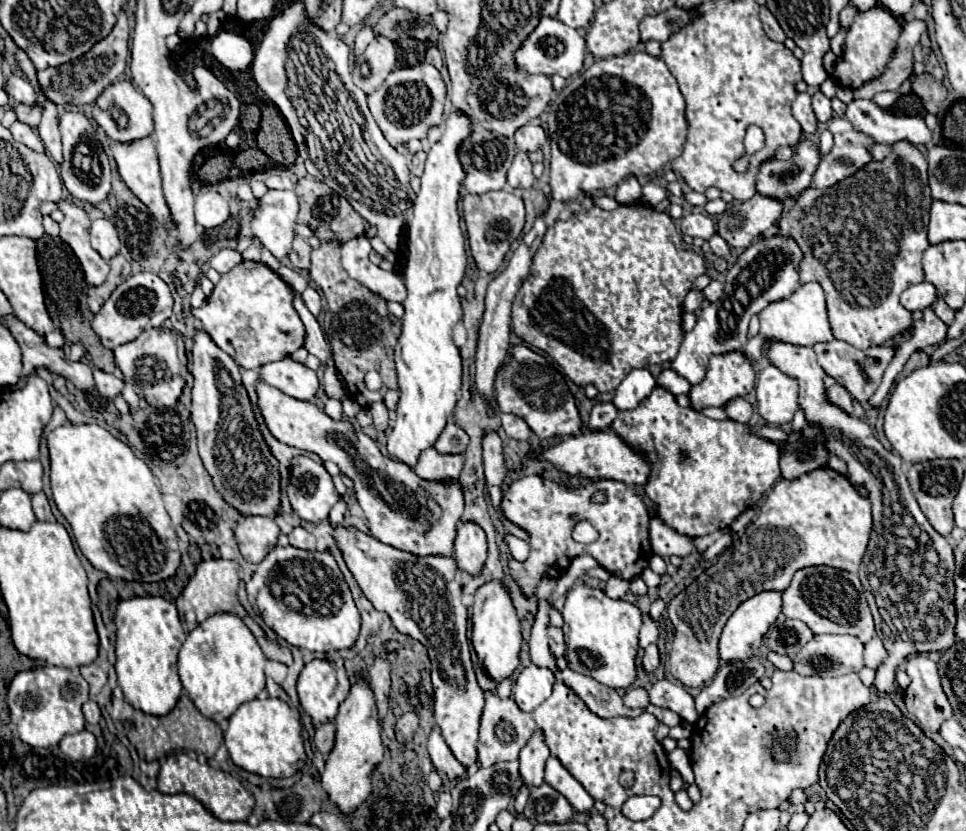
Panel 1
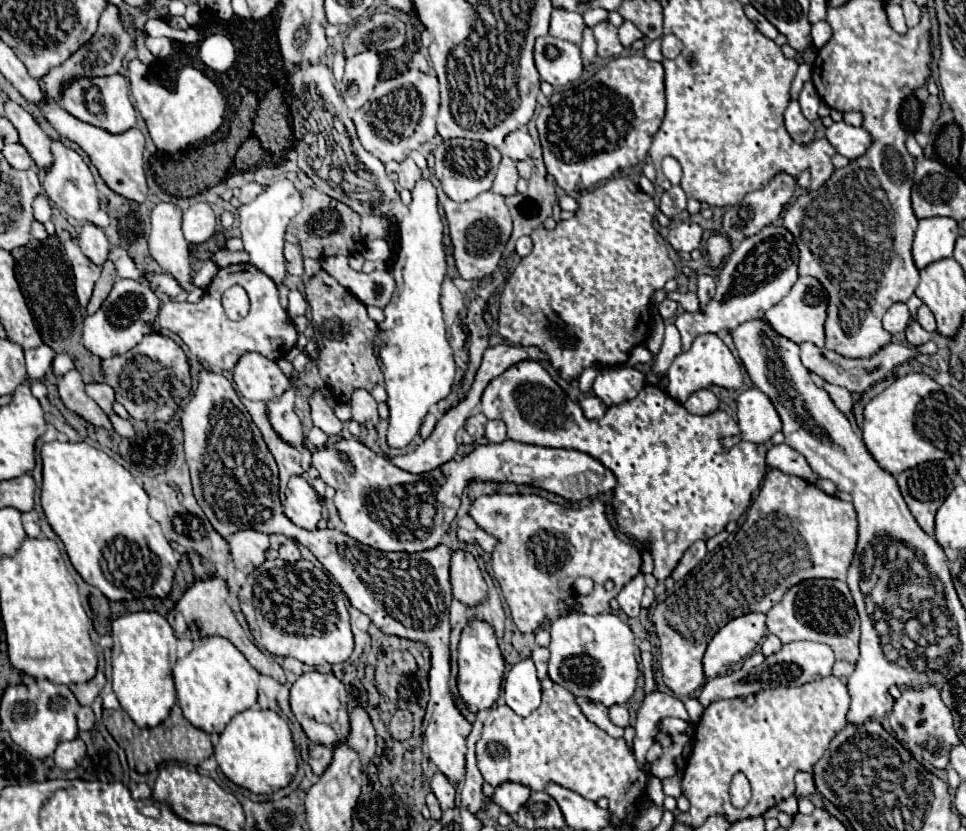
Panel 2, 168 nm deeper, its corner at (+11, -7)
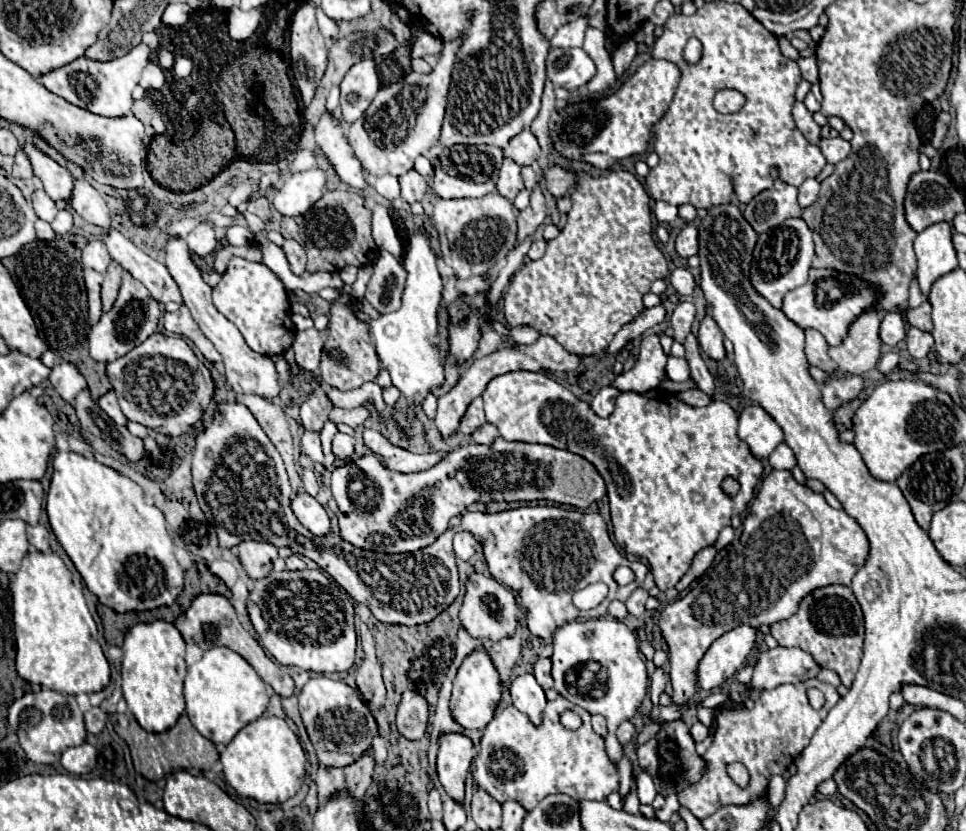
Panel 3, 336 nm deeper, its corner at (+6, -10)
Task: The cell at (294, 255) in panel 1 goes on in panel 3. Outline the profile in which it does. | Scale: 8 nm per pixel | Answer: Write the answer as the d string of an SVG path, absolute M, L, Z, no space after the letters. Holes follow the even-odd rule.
M287 239L281 249L285 251L285 257L287 257L289 265L291 265L291 271L293 271L295 275L303 275L303 273L305 273L305 263L307 263L307 257L305 257L303 247L301 247L297 241Z

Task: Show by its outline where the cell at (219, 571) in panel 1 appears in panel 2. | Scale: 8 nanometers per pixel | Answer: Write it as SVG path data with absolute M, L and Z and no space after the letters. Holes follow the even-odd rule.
M210 576L210 578L204 578L204 580L196 580L186 592L184 596L178 600L178 604L174 606L174 610L170 612L168 616L168 622L170 626L174 628L176 636L178 638L196 638L196 636L224 636L228 638L244 656L246 660L260 672L260 674L266 674L266 676L272 676L274 680L278 680L280 684L286 682L284 678L284 670L280 668L280 664L268 654L260 652L246 636L246 632L242 630L242 626L238 624L234 612L230 610L230 606L226 604L226 598L228 598L228 586L226 582L220 578L220 576Z

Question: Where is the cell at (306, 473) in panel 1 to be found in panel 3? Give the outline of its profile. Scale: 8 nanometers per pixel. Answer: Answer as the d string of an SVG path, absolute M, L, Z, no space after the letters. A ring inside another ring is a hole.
M301 493L293 499L293 513L299 519L299 523L313 535L327 535L331 529L325 507L307 493Z

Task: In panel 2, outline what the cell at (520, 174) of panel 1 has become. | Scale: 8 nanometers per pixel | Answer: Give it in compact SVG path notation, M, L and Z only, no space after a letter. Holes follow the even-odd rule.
M502 158L500 168L496 172L496 180L492 186L492 192L502 194L502 196L512 196L516 194L516 182L518 182L518 170L516 170L516 162L510 158Z

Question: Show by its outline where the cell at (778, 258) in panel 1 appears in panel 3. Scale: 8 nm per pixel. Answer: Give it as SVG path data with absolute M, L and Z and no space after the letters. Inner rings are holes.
M787 219L783 225L759 235L753 251L751 283L765 299L769 299L769 303L773 303L773 307L781 307L783 295L807 281L813 255L813 237L807 223L803 219Z

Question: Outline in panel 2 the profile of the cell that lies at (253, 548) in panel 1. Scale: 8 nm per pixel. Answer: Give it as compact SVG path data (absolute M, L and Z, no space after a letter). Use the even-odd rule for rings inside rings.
M238 530L228 538L228 544L236 568L246 574L250 574L264 562L266 550L270 548L268 534L256 530Z

